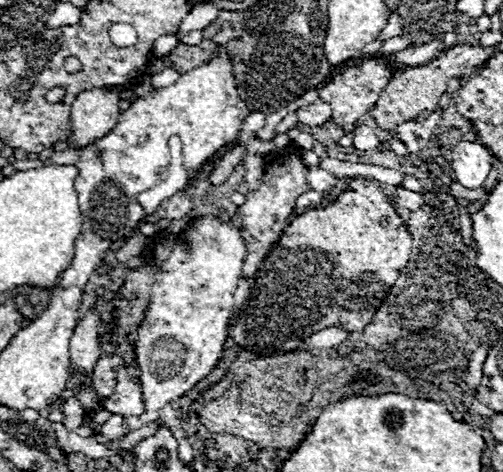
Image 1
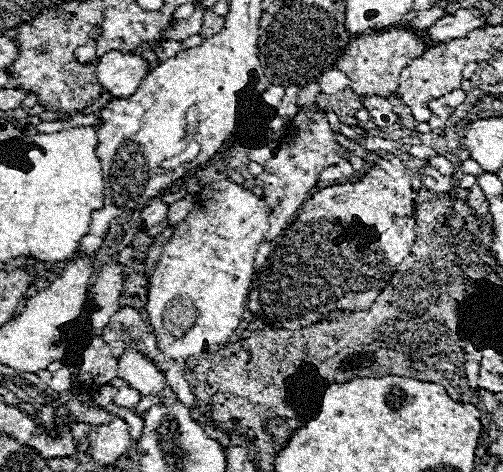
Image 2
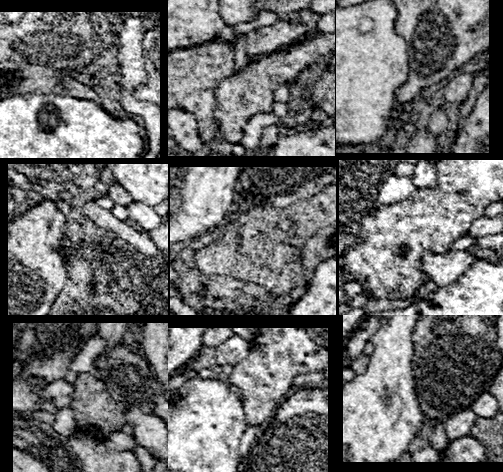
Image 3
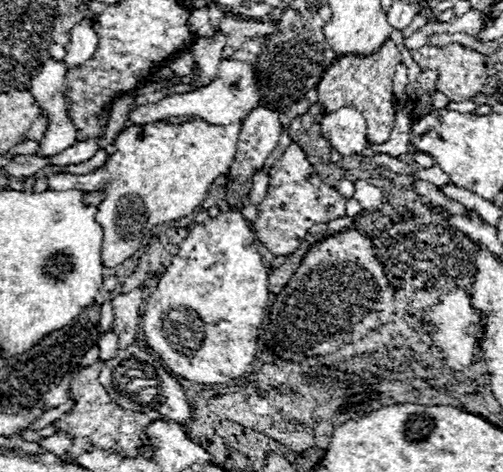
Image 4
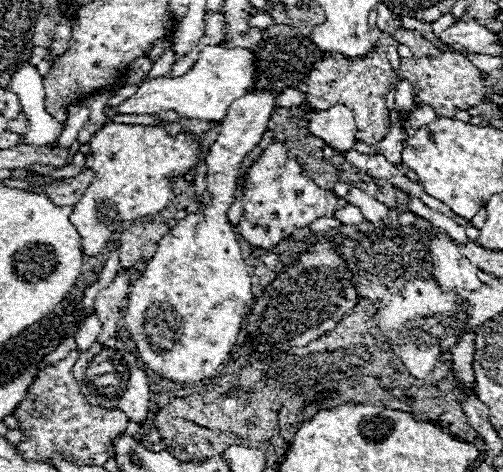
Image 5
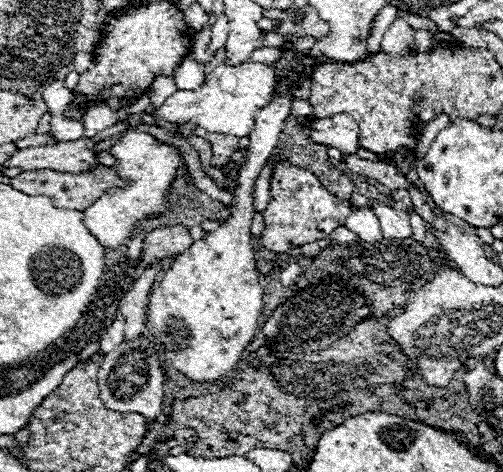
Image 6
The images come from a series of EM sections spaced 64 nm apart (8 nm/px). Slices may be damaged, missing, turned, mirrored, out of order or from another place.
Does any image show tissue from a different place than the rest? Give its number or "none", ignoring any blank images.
none

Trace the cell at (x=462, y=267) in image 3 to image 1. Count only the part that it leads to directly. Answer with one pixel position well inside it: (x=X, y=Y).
(x=95, y=112)

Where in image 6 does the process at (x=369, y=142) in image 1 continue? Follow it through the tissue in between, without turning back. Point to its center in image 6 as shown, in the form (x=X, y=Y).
(x=342, y=132)

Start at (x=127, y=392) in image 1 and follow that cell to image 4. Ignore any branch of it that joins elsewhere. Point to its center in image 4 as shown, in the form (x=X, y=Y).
(x=173, y=451)

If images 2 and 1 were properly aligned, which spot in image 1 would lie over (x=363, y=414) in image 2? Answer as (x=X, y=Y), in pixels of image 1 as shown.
(x=358, y=436)

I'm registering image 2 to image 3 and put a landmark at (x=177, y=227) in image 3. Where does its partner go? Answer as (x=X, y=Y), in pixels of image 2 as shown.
(x=188, y=337)

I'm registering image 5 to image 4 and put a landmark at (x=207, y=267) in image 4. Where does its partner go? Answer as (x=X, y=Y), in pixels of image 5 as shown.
(x=190, y=263)

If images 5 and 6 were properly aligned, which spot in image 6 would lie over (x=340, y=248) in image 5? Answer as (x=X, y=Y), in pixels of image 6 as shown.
(x=355, y=256)

